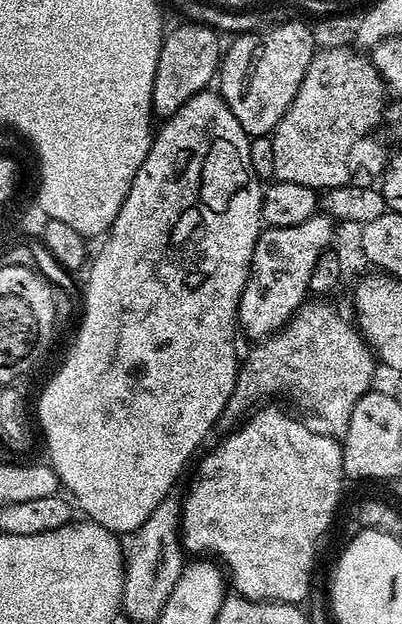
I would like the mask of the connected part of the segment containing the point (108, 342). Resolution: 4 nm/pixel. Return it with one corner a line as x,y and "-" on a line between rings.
211,88
202,90
198,95
194,95
190,99
186,99
186,103
182,103
182,107
178,107
178,111
174,111
174,115
167,118
163,122
164,125
155,130
152,138
152,146
146,155
146,159
142,163
142,167
138,171
138,175
134,175
134,183
130,187
130,191
126,195
126,199
122,203
122,207
118,211
118,215
114,219
112,228
108,230
106,236
99,242
100,250
95,250
94,256
91,258
90,264
87,266
86,274
88,273
88,286
84,289
84,318
80,321
80,330
76,333
76,342
72,345
72,350
68,353
68,358
60,365
60,370
53,375
48,381
48,386
40,393
40,425
44,428
44,441
48,444
48,457
52,469
56,472
56,478
60,480
61,486
70,494
71,500
75,502
85,518
94,523
98,523
102,527
106,527
111,533
117,535
131,535
136,532
138,527
142,527
142,523
146,523
146,519
150,519
150,515
154,515
154,507
158,507
158,503
162,503
173,492
172,488
176,485
176,480
184,473
184,468
188,465
188,460
196,453
196,448
203,443
208,437
208,432
216,425
216,420
219,422
224,415
224,409
228,405
230,395
236,386
236,375
240,372
241,362
236,361
236,333
238,337
238,314
240,312
240,296
248,282
248,273
252,270
252,256
254,255
254,247
258,243
262,232
262,192
261,178
256,176
254,167
250,167
250,138
246,130
242,127
242,123
238,123
238,119
234,119
234,111
230,111
230,107
225,103
219,92
213,91

